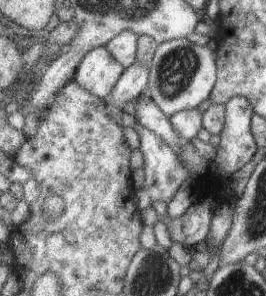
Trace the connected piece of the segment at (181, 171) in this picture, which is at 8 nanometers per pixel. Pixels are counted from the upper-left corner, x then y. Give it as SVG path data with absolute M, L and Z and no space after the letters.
M144 125L136 130L139 131L141 148L146 156L145 189L152 197L152 202L169 203L178 193L178 189L184 185L184 181L189 177L189 171L162 135Z

